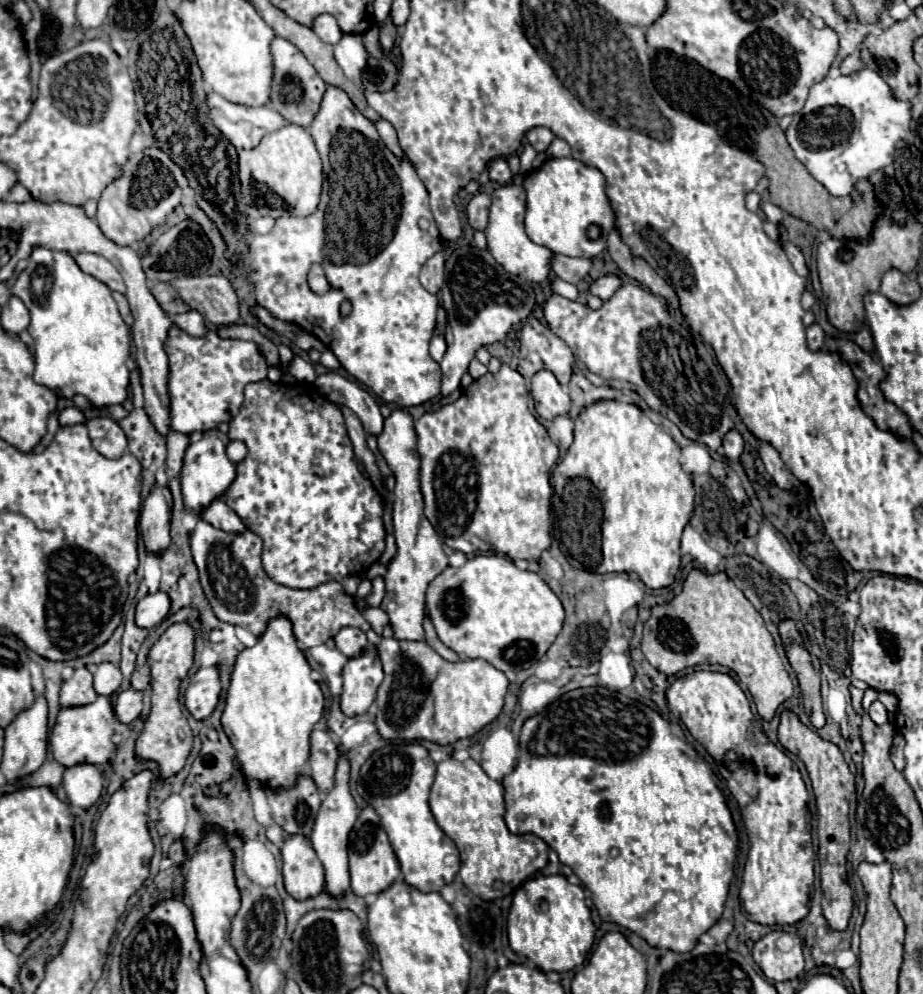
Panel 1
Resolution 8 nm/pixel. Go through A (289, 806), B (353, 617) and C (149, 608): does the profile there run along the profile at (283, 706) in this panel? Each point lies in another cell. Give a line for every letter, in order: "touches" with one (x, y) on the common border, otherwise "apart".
A: touches (284, 787)
B: touches (292, 627)
C: apart

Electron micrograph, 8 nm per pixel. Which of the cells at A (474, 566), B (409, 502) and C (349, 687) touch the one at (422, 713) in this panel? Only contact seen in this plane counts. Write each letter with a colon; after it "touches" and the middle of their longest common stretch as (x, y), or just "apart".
A: touches (488, 663)
B: touches (407, 640)
C: touches (382, 671)

